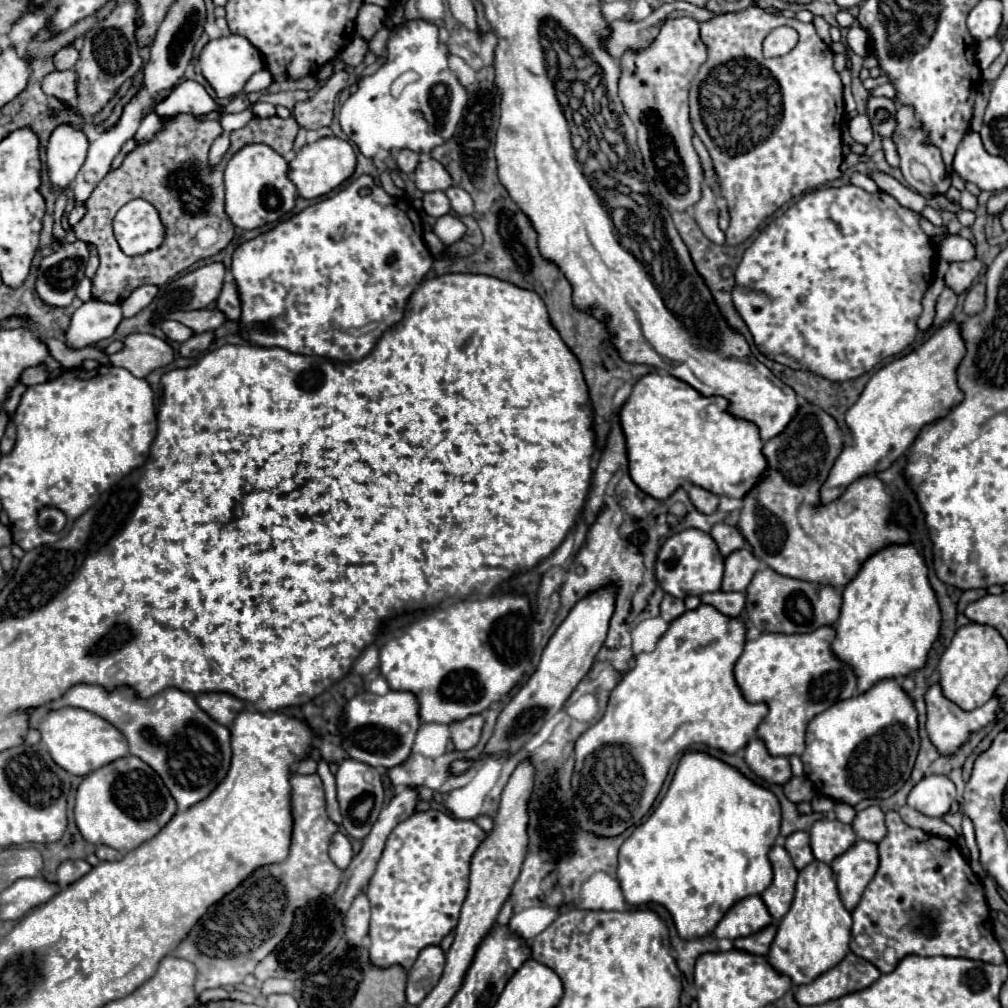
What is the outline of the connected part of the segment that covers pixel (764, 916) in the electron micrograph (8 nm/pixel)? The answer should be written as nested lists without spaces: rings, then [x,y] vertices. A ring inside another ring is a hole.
[[[751,895],[747,899],[741,899],[731,907],[723,919],[715,927],[717,937],[737,939],[751,933],[757,933],[759,929],[773,923],[773,917],[769,915],[763,899],[759,895]]]

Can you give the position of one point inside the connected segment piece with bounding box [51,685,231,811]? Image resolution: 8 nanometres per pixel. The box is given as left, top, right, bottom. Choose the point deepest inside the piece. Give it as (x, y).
(191, 753)

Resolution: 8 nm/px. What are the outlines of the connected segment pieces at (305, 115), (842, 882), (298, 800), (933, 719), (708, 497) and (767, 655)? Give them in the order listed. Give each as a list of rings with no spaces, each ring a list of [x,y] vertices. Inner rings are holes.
[[[339,57],[333,59],[333,65],[335,73],[331,75],[331,79],[327,79],[325,85],[311,99],[299,101],[293,109],[293,117],[303,129],[321,129],[331,125],[333,121],[335,97],[347,85],[347,73]]]
[[[859,839],[843,855],[833,859],[831,869],[835,873],[843,905],[851,911],[879,869],[879,849],[875,843]]]
[[[293,773],[291,785],[295,823],[289,857],[283,863],[259,867],[245,883],[215,903],[175,949],[177,957],[197,965],[195,993],[243,983],[245,975],[253,973],[255,965],[291,933],[295,911],[313,899],[331,897],[339,885],[341,869],[329,857],[329,841],[339,827],[327,817],[323,783],[319,775]]]
[[[939,683],[927,687],[925,691],[925,705],[927,705],[927,713],[929,713],[929,721],[927,721],[927,733],[933,741],[933,745],[939,749],[939,753],[943,755],[951,755],[955,753],[969,737],[971,731],[977,731],[979,727],[987,725],[989,721],[993,721],[995,717],[995,709],[997,709],[997,699],[991,699],[989,703],[985,703],[983,707],[967,713],[963,709],[959,709],[953,701],[949,701],[945,695],[943,695],[943,689],[939,687]]]
[[[685,485],[685,489],[687,489],[687,495],[689,495],[691,503],[699,511],[703,511],[705,515],[711,515],[711,513],[717,511],[717,507],[719,507],[719,497],[717,495],[709,493],[709,491],[705,491],[703,487],[697,487],[697,485]]]
[[[823,625],[813,633],[803,635],[783,635],[783,633],[761,633],[759,639],[747,641],[739,661],[735,663],[735,679],[747,701],[759,703],[765,701],[769,705],[769,715],[757,727],[759,739],[767,745],[771,755],[801,755],[805,751],[805,733],[807,723],[821,711],[829,709],[833,703],[849,699],[857,691],[857,675],[855,671],[841,661],[831,651],[831,643],[835,639],[835,629]]]

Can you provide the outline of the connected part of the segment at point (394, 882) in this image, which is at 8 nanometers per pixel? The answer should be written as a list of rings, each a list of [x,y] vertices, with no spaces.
[[[429,809],[425,813],[415,813],[403,823],[399,823],[387,837],[383,855],[377,863],[375,875],[367,885],[367,897],[371,901],[371,921],[369,921],[369,955],[375,967],[401,965],[411,969],[419,951],[429,945],[439,945],[457,925],[463,899],[467,895],[467,875],[471,869],[471,855],[475,847],[483,843],[483,829],[475,821],[453,819],[443,811]]]

